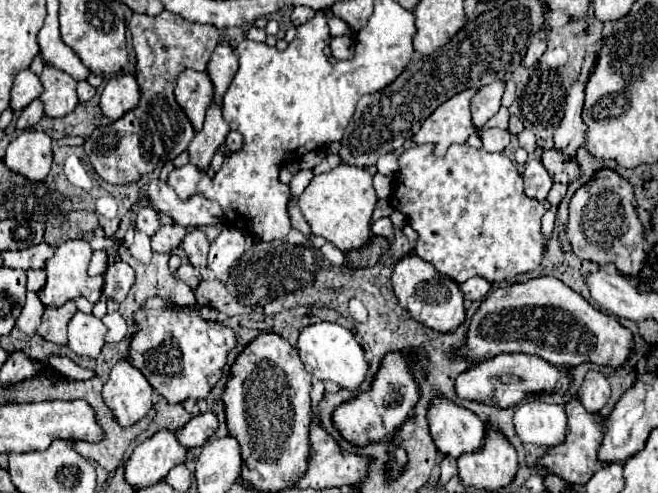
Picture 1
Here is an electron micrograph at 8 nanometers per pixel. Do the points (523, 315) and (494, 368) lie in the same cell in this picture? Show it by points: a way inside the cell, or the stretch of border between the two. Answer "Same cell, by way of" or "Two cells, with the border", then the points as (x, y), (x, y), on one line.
Two cells, with the border (474, 363), (493, 359), (496, 355), (501, 355), (502, 353), (525, 353), (540, 357), (540, 359), (547, 361), (550, 365), (558, 367)

